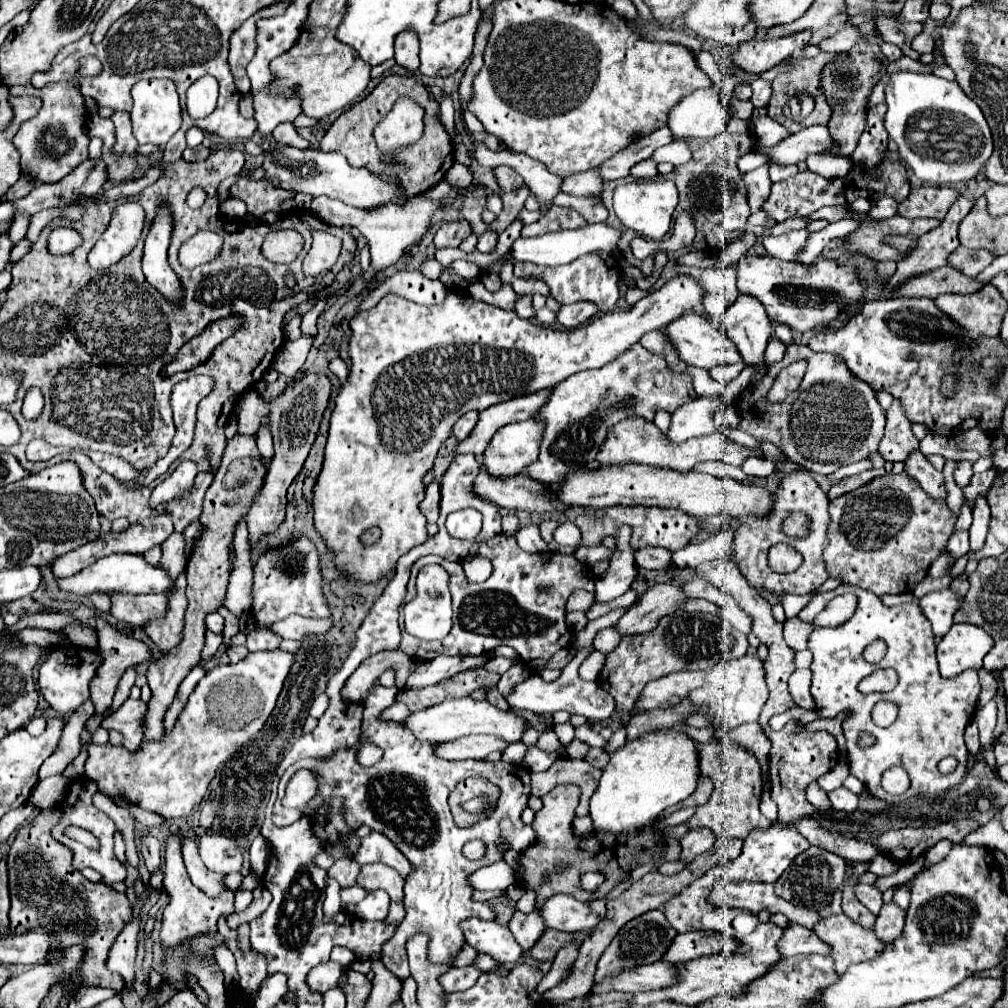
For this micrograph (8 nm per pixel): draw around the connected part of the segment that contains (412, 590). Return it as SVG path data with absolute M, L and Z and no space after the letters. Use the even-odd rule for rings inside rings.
M498 535L480 547L480 555L490 559L494 569L492 575L482 583L470 583L464 579L464 569L459 562L447 561L430 554L418 559L411 568L412 579L408 581L404 603L416 596L418 569L429 564L446 567L450 573L450 593L454 609L454 627L440 641L422 641L405 631L403 606L399 612L399 626L402 632L400 649L418 661L430 661L436 655L482 655L490 653L498 645L510 645L518 651L520 659L530 671L540 671L552 659L554 653L572 643L572 631L566 625L566 601L574 589L595 591L592 571L580 563L574 555L562 553L526 553L518 547L514 537ZM538 585L548 585L550 593L540 593Z

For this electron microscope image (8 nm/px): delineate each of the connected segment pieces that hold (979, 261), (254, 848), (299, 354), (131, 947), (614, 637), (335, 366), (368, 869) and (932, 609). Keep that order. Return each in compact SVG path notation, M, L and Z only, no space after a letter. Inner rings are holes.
M958 247L948 263L956 269L960 269L962 273L966 273L968 277L976 277L978 273L982 273L990 263L994 261L994 255L988 253L988 249L966 249L966 247Z
M258 834L252 841L249 849L250 854L250 869L264 873L266 865L268 865L268 855L270 855L270 847L268 847L267 840Z
M304 335L304 337L300 337L300 339L296 339L296 341L290 341L290 339L284 341L284 345L278 349L278 353L276 353L276 357L274 357L272 367L274 367L278 373L286 375L288 379L294 377L294 375L300 371L302 363L306 361L308 351L310 351L314 339L316 339L316 335Z
M142 897L134 905L134 917L130 925L118 935L116 945L112 945L112 951L108 957L108 969L120 973L124 977L126 987L134 985L134 957L136 957L136 933L138 933L140 905L142 905Z
M606 627L606 629L600 629L594 637L594 649L602 651L602 653L610 653L616 645L618 645L620 637L618 637L618 631L614 627Z
M334 357L334 359L330 361L330 371L332 371L332 373L336 373L336 375L338 375L338 379L340 379L342 383L346 383L346 377L348 377L350 367L348 367L348 363L346 363L346 361L342 361L340 357Z
M364 865L360 867L360 875L356 881L368 891L384 889L392 901L400 903L404 899L404 891L402 891L404 879L388 865Z
M950 589L934 591L920 599L920 607L924 615L930 619L932 631L936 637L942 637L948 633L952 625L952 615L958 609L958 605L960 605L960 599Z

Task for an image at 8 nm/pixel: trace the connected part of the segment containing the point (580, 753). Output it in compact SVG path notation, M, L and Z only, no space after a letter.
M572 742L566 747L567 757L570 759L583 759L585 758L590 746L584 742Z

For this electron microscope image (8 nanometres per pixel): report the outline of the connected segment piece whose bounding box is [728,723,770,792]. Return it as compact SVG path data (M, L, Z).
M746 723L740 725L738 729L730 731L728 737L742 745L744 749L750 749L750 753L754 753L754 757L758 757L758 763L762 765L763 791L770 791L770 777L766 773L766 765L768 765L768 751L770 751L770 741L764 735L764 731L760 729L758 723Z

